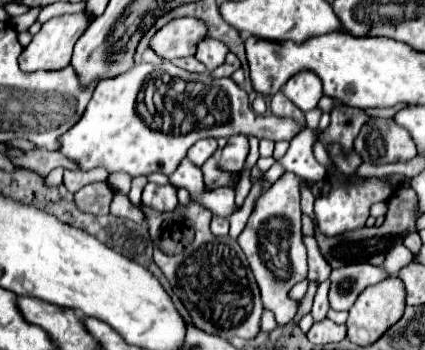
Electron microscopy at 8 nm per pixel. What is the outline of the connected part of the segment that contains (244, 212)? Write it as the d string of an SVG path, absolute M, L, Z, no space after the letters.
M252 189L250 195L248 195L248 199L246 199L246 203L242 205L242 209L238 209L234 215L228 217L228 221L230 221L230 237L238 237L242 233L242 229L244 229L248 217L250 217L250 213L252 213L252 203L254 203L256 195L258 195L258 191Z

